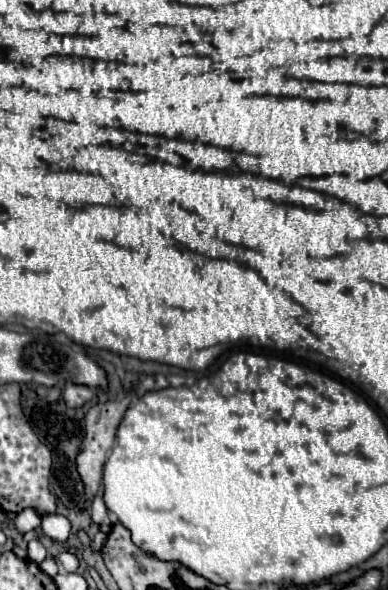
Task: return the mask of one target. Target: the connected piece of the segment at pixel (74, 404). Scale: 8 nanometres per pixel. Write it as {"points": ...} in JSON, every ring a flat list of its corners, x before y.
{"points":[[65,384,63,388,63,400,69,408,81,408,85,402,93,398,93,390,87,386,77,386,77,384]]}

